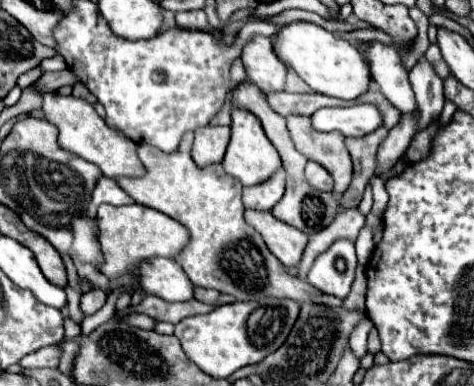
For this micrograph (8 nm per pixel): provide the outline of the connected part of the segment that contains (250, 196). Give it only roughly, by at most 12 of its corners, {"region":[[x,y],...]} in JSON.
{"region":[[284,169],[266,183],[244,187],[246,209],[272,211],[282,199]]}

